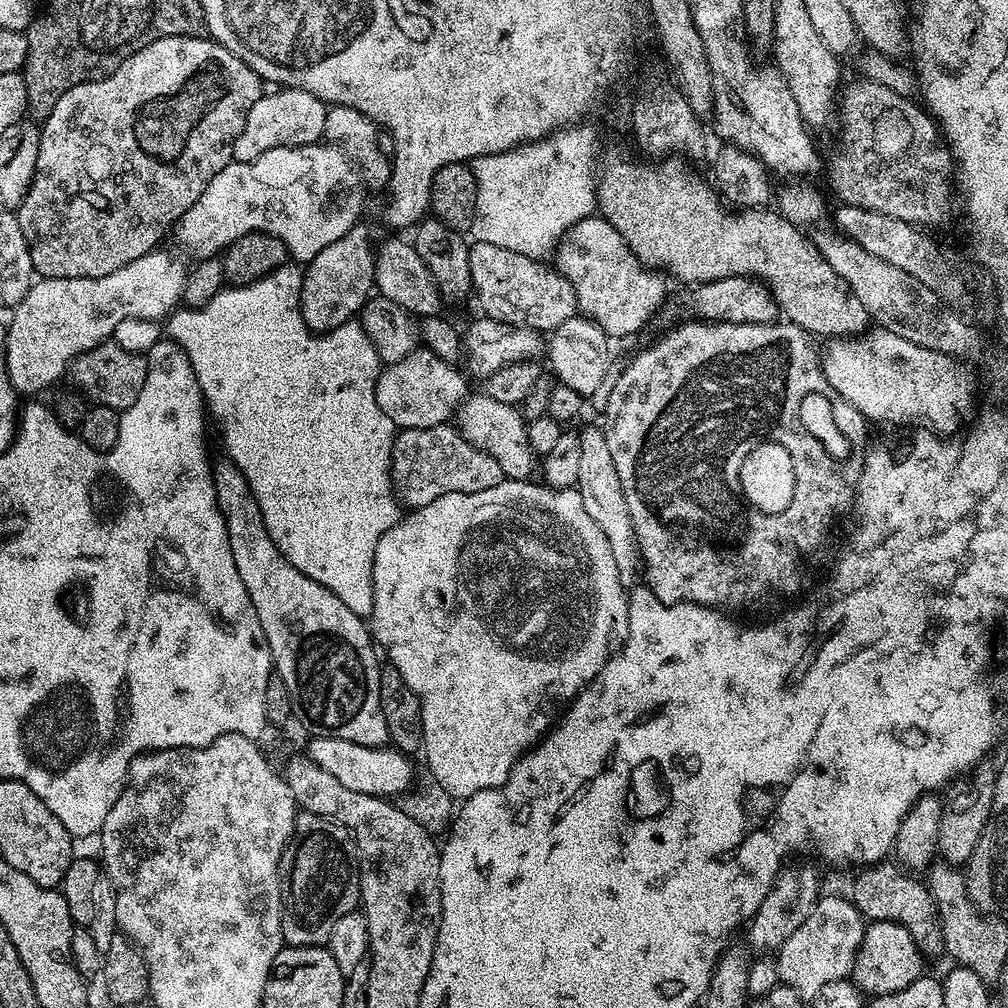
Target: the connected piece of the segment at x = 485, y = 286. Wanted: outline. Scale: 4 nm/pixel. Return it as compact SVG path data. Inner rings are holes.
M476 240L468 253L472 292L483 315L519 328L532 328L541 334L550 334L566 318L577 315L574 286L555 267L548 265L547 268L544 260L514 254L506 246L490 246L490 242L481 240Z

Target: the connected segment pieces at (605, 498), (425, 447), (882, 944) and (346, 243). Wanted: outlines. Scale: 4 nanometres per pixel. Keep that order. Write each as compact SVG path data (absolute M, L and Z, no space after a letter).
M599 427L581 431L579 438L580 465L576 482L578 491L582 494L582 506L586 506L586 514L590 514L594 522L598 522L598 530L606 534L606 542L610 542L610 551L614 553L614 562L618 566L620 581L625 586L631 585L636 572L638 576L641 571L642 561L636 546L630 510L626 506L626 494L622 494L618 470L614 470L614 457L610 455L610 446L606 446L606 438Z
M449 423L401 429L392 444L392 485L397 499L409 509L429 505L443 494L492 489L503 479L501 464L478 450Z
M874 920L864 929L864 937L850 973L850 979L869 997L885 996L910 986L919 976L925 975L925 953L921 952L910 930L892 920Z
M357 226L346 234L342 234L342 238L338 238L338 242L330 242L330 246L326 246L326 250L322 250L322 254L307 261L303 274L300 309L308 328L313 332L329 332L345 324L347 320L353 319L364 311L364 305L368 303L376 286L376 253L373 245L368 245L367 230L363 226Z

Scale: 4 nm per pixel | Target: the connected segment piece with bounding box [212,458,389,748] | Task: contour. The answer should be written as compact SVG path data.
M231 458L223 459L217 459L212 466L216 501L226 522L230 552L234 554L234 566L238 566L238 578L242 578L242 586L246 586L250 602L254 602L258 622L262 622L275 675L282 678L299 715L301 712L305 722L310 727L317 728L317 733L333 736L335 740L346 738L346 742L358 742L358 746L385 747L389 743L388 731L378 698L381 665L376 664L377 649L365 617L348 609L346 602L342 602L338 594L326 590L326 586L322 586L315 575L309 574L305 569L290 566L290 562L278 550L278 546L274 546L270 534L265 530L262 510L242 470L238 470Z

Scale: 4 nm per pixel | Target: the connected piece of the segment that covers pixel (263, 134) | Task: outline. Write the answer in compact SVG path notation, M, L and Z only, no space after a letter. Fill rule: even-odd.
M281 87L269 91L260 96L254 106L250 106L250 114L246 114L246 126L242 126L242 134L238 134L234 142L233 161L241 164L266 154L266 150L321 143L328 110L329 105L323 100L301 88Z

